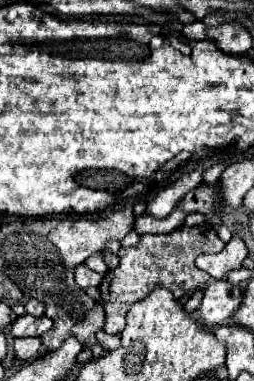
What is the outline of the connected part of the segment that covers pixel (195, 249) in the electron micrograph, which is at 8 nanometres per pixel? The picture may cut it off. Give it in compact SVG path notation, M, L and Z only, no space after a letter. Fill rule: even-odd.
M180 226L170 234L142 234L140 242L132 248L120 248L120 264L104 274L100 284L102 306L106 312L104 332L120 334L126 328L126 314L132 304L146 298L156 286L168 288L176 300L194 288L204 288L210 276L196 268L194 260L204 252L220 252L224 242L210 226Z

